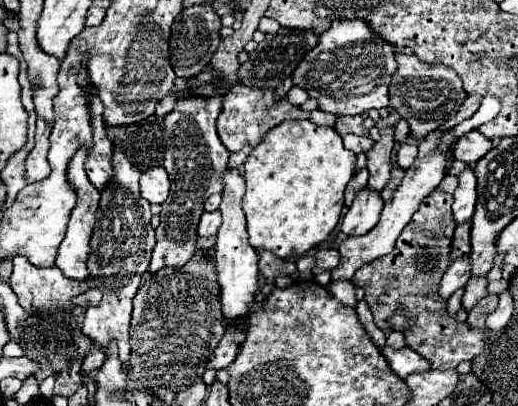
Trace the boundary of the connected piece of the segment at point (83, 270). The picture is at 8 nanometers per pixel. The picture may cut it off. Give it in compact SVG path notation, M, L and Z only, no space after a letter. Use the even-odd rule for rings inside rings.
M80 148L70 166L68 166L68 180L76 186L76 192L78 192L78 202L72 210L72 216L70 216L70 224L68 224L68 232L66 232L66 238L62 240L60 248L58 248L58 256L56 256L56 266L62 268L62 274L66 278L72 278L72 280L88 280L90 278L90 272L88 272L88 258L90 258L90 238L92 238L92 230L94 230L94 214L98 210L98 202L100 202L100 194L98 190L92 186L92 182L86 178L86 170L84 170L84 162L86 162L86 148Z

